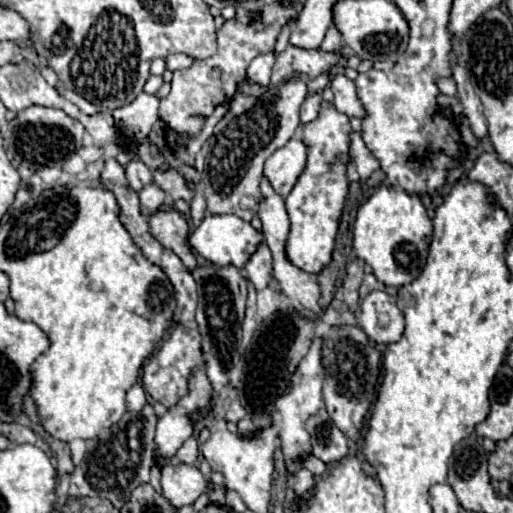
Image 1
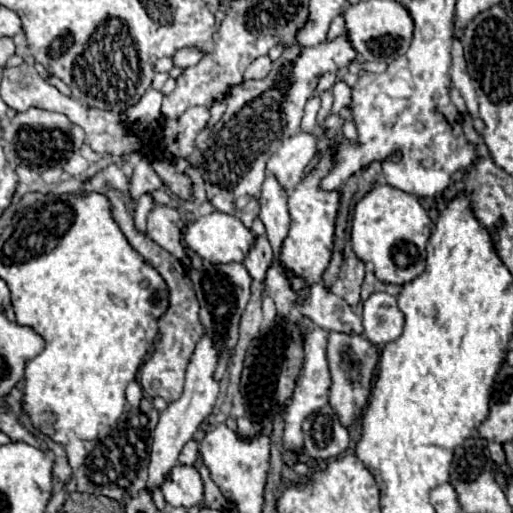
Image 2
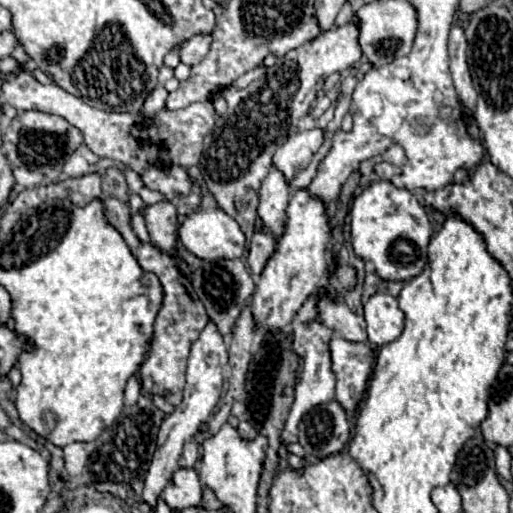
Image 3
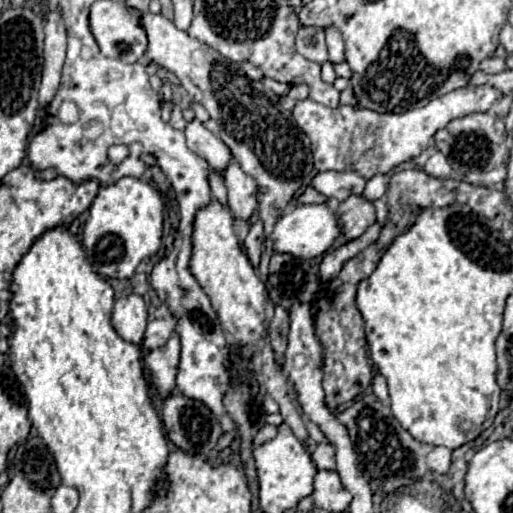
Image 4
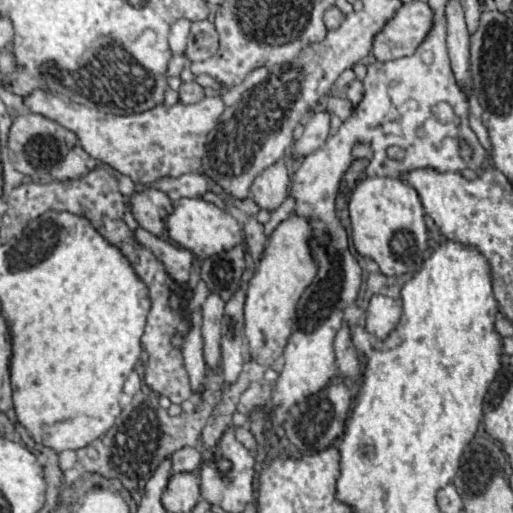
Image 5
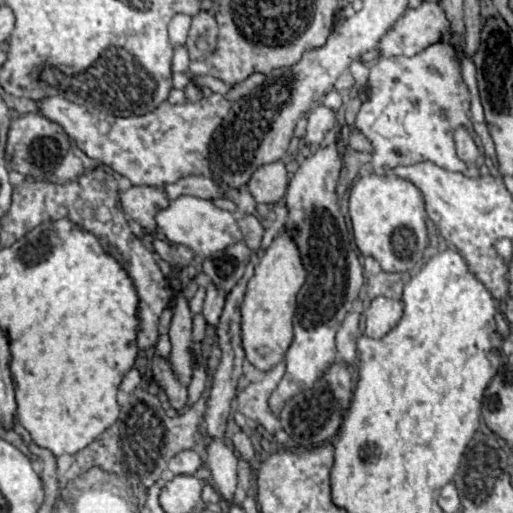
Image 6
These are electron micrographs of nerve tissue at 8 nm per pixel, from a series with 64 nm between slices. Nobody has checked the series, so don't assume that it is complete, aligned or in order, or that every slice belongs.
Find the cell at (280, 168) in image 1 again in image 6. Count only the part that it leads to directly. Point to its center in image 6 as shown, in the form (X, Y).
(323, 119)

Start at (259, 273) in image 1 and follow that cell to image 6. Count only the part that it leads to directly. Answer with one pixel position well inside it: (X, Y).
(251, 227)

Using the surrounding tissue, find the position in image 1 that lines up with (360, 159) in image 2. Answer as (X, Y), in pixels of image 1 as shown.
(360, 159)

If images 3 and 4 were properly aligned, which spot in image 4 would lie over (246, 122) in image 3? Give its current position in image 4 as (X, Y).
(266, 122)

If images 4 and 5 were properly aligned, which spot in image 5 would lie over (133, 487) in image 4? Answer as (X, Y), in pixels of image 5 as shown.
(379, 487)

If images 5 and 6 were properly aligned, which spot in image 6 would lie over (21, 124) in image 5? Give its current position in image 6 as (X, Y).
(21, 124)

